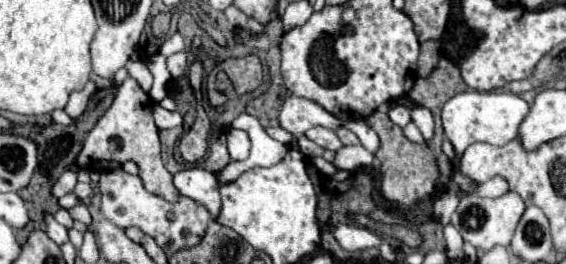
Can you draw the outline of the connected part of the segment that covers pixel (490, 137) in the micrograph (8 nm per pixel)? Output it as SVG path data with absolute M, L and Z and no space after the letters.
M464 91L464 93L454 95L442 109L444 133L456 149L456 157L452 159L454 167L458 165L462 151L472 143L482 141L482 143L490 143L490 145L506 145L506 143L514 141L518 135L518 127L524 121L524 117L528 115L528 111L530 111L530 105L514 93Z

